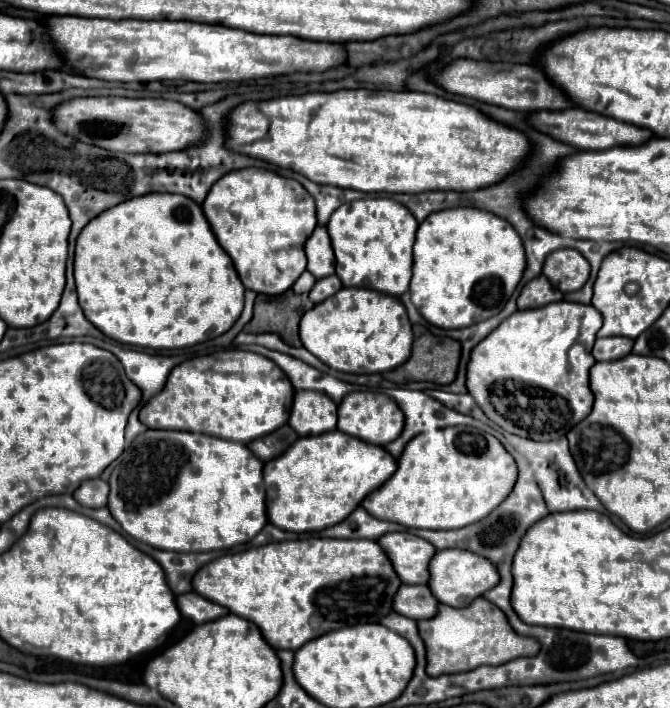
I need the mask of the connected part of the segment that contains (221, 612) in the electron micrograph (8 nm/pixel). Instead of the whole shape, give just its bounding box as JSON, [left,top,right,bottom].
[176,592,230,624]

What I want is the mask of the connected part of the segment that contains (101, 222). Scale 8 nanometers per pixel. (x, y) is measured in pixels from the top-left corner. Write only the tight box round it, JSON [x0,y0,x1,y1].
[74,194,244,350]

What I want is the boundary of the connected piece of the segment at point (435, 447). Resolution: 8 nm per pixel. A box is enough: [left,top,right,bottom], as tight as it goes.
[362,426,518,530]

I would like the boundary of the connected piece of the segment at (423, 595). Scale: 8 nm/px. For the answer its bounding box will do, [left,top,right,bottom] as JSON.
[394,584,440,620]

